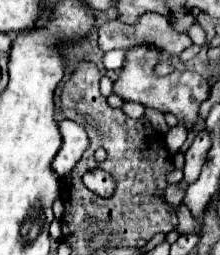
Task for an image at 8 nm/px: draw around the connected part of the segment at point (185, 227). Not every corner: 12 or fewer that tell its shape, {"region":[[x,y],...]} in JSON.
{"region":[[181,204],[179,234],[201,234],[201,226],[191,216],[189,208]]}

